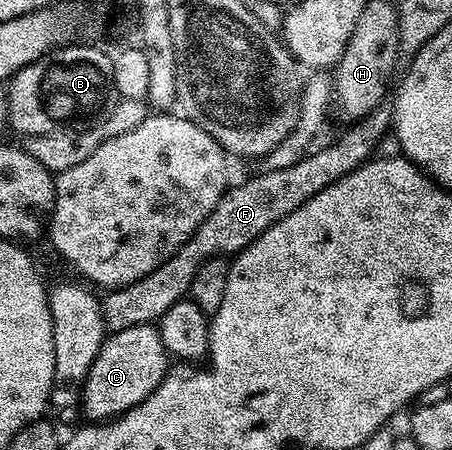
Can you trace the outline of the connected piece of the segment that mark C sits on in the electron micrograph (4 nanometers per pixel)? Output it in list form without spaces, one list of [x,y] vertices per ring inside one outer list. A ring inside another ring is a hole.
[[[152,324],[136,325],[127,327],[118,333],[109,333],[105,341],[99,347],[99,355],[95,355],[95,363],[87,371],[85,384],[81,386],[79,392],[81,395],[80,412],[89,416],[88,420],[93,423],[105,423],[114,417],[120,417],[131,407],[143,403],[155,387],[165,378],[167,370],[170,368],[171,358],[165,352],[163,343],[159,339],[156,328]]]

